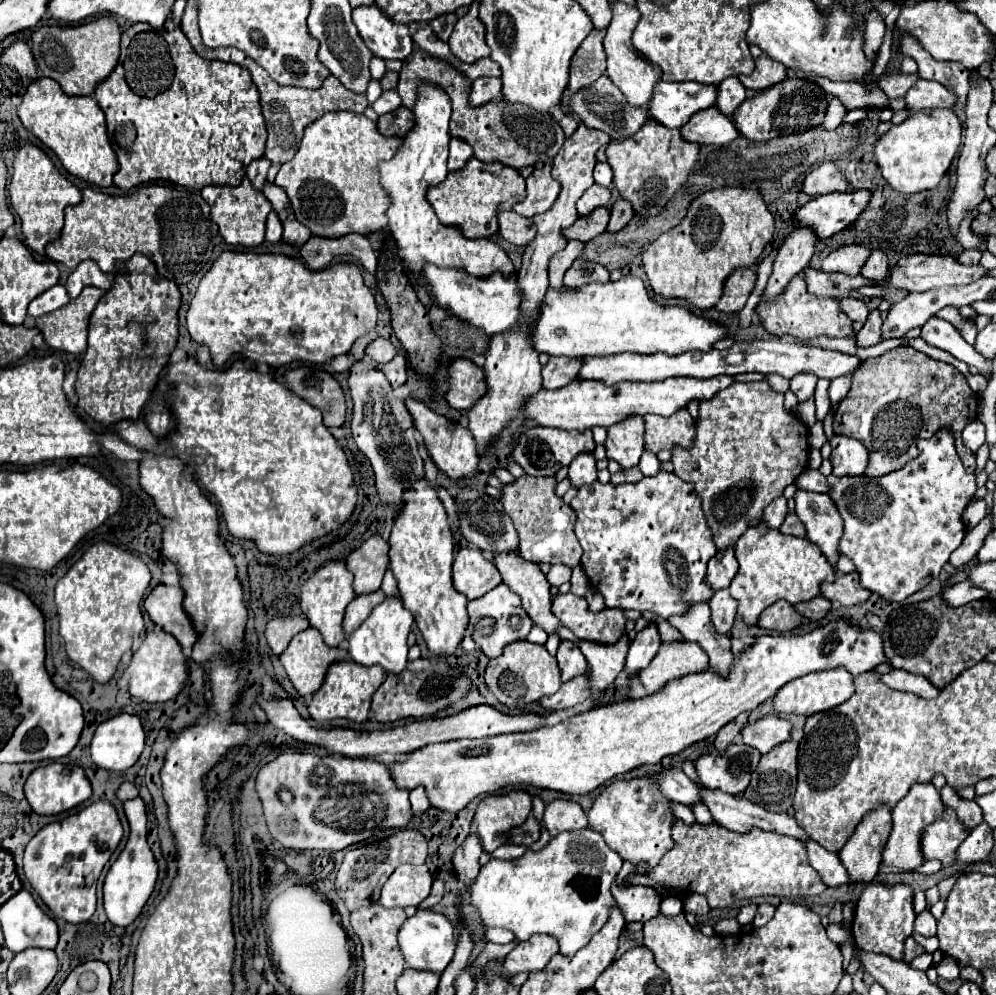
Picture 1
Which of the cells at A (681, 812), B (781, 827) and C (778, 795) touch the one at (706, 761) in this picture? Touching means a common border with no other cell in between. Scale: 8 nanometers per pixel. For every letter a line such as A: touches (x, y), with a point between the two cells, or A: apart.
A: apart
B: touches (719, 790)
C: touches (751, 774)

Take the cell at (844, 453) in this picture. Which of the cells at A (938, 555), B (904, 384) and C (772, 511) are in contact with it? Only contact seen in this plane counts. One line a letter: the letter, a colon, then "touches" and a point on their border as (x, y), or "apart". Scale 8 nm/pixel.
A: touches (847, 475)
B: touches (861, 443)
C: apart

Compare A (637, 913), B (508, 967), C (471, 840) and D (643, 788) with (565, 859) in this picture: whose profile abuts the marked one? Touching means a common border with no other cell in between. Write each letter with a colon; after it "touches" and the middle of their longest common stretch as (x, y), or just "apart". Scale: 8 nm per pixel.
A: touches (612, 893)
B: touches (546, 934)
C: touches (475, 876)
D: touches (605, 842)

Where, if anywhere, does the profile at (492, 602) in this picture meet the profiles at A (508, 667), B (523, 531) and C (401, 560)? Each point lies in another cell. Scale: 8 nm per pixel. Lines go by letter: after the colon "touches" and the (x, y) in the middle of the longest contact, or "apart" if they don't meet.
A: touches (506, 645)
B: apart
C: touches (468, 617)

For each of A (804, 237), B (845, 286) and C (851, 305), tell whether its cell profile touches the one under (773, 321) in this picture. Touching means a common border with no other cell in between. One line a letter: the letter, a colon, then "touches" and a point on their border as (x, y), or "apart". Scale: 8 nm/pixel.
A: touches (783, 288)
B: touches (816, 295)
C: touches (844, 312)

